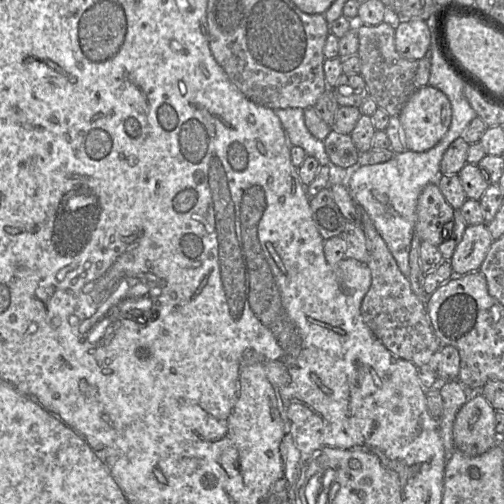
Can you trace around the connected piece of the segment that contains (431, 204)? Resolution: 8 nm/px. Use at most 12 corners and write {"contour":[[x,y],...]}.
{"contour":[[437,182],[421,192],[415,233],[439,246],[450,236],[455,209]]}

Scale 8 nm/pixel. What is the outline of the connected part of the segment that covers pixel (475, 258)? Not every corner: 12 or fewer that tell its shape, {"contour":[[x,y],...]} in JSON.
{"contour":[[488,224],[466,227],[449,260],[453,276],[480,270],[494,241]]}

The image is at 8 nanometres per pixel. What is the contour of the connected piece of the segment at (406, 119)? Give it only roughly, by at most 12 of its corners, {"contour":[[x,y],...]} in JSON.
{"contour":[[426,85],[399,120],[406,150],[425,152],[447,133],[451,103]]}

